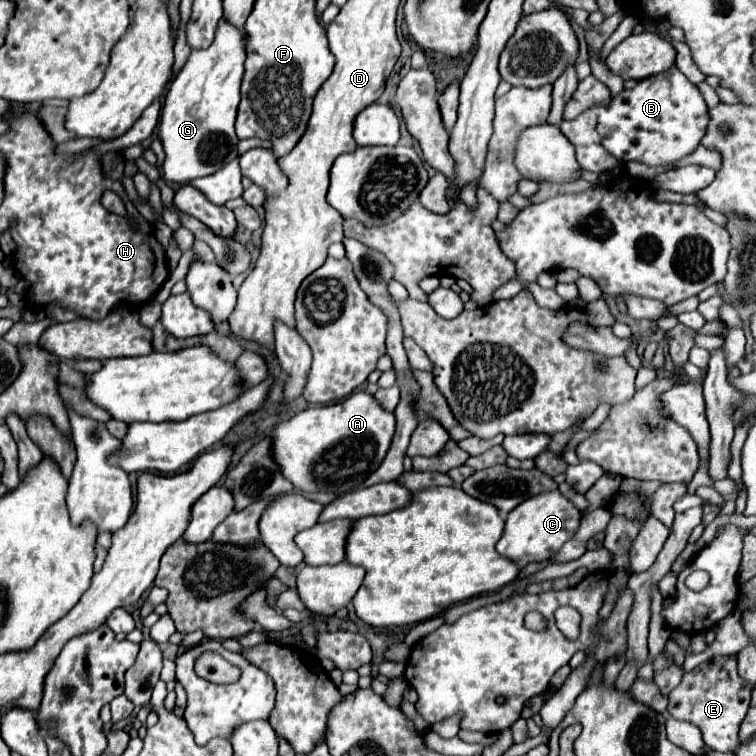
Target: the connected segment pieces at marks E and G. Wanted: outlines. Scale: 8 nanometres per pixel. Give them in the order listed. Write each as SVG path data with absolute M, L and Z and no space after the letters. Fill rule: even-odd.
M720 655L684 675L682 683L668 695L668 713L700 727L704 743L714 751L736 751L740 747L738 729L750 709L750 691L752 685L738 675L736 655Z
M222 19L214 43L208 49L192 51L186 65L170 83L158 123L158 139L166 153L162 165L162 177L166 181L184 185L196 177L206 177L220 171L226 163L238 157L234 121L240 103L244 59L244 33Z

